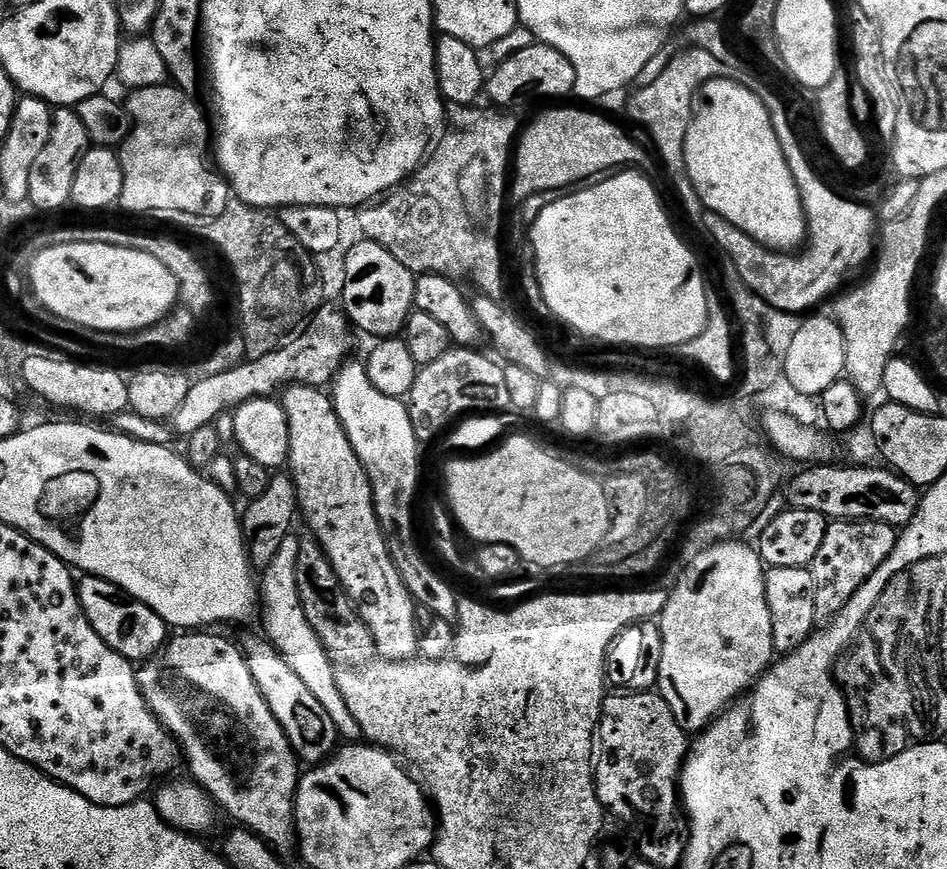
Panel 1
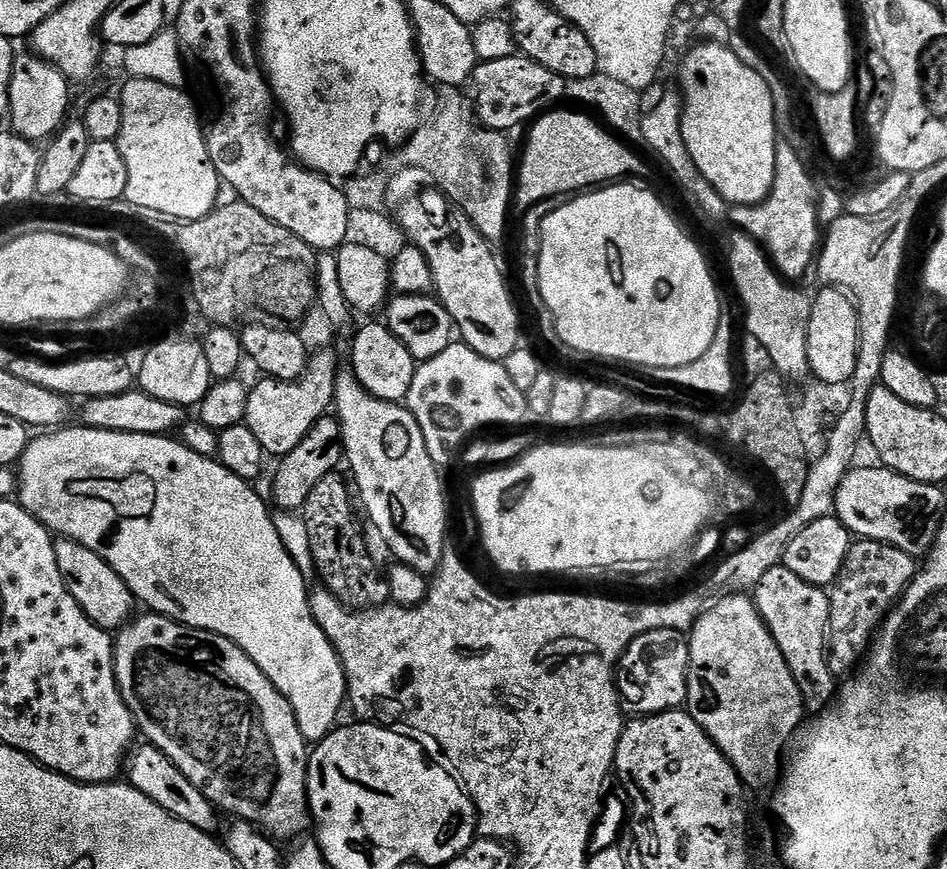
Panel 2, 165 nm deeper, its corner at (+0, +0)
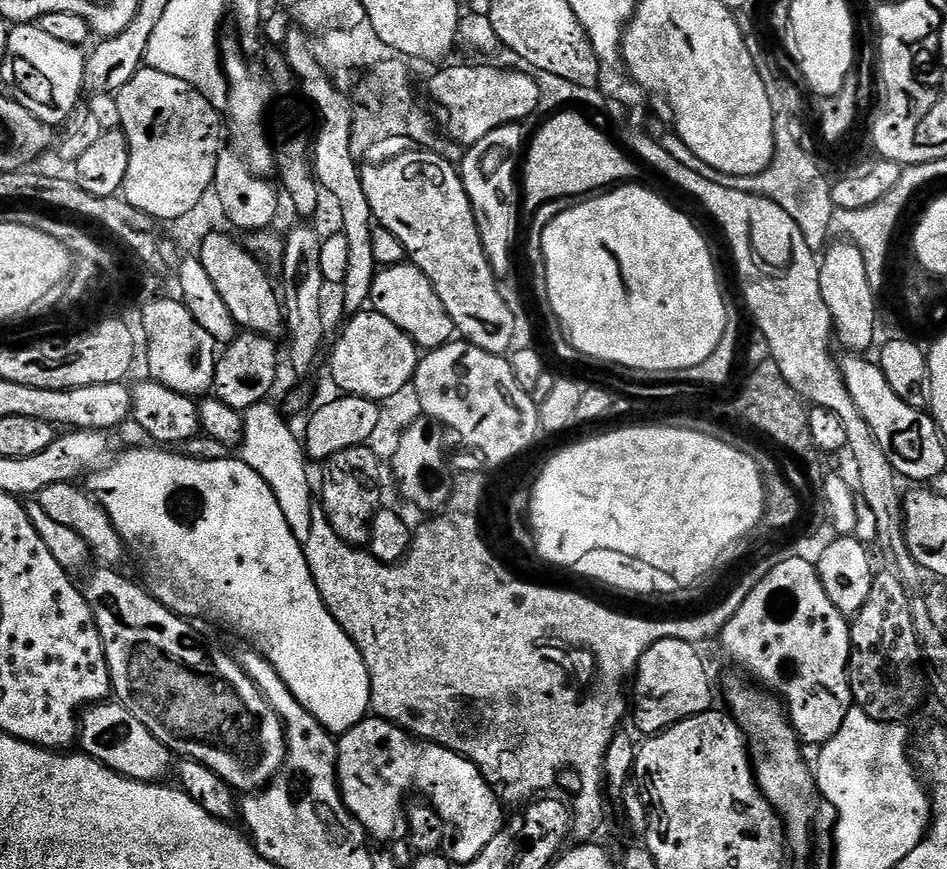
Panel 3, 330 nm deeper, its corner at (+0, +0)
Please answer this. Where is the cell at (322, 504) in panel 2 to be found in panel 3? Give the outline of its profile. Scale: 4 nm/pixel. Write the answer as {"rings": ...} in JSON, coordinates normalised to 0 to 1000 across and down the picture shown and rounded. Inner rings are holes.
{"rings":[[[388,511],[370,513],[365,518],[357,518],[341,535],[342,567],[337,579],[342,586],[348,605],[361,619],[361,624],[373,628],[384,628],[393,619],[393,597],[402,583],[401,577],[401,540],[403,533]]]}

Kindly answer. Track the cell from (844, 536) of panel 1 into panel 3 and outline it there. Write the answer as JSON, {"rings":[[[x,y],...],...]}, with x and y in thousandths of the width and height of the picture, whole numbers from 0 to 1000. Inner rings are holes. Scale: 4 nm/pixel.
{"rings":[[[929,657],[922,664],[920,684],[912,697],[903,705],[898,718],[901,749],[897,759],[897,787],[901,809],[923,829],[933,831],[952,831],[965,820],[974,810],[976,799],[980,796],[978,778],[974,776],[975,751],[965,725],[964,708],[961,705],[961,688],[956,675],[944,658]]]}

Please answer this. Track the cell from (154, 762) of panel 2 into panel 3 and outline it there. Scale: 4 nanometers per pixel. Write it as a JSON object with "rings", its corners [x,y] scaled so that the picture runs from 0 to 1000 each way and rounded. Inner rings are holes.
{"rings":[[[126,808],[94,810],[83,820],[82,861],[88,869],[112,880],[117,888],[124,888],[127,893],[135,893],[139,898],[149,898],[155,902],[172,899],[174,896],[172,893],[176,888],[178,892],[184,879],[183,867],[178,865],[174,856],[167,854],[167,849],[163,849],[163,845],[158,845],[158,840],[154,840],[154,835],[150,835],[150,831],[146,831],[146,826],[141,826],[141,822],[137,822],[137,817],[133,817],[133,812],[129,812]]]}

